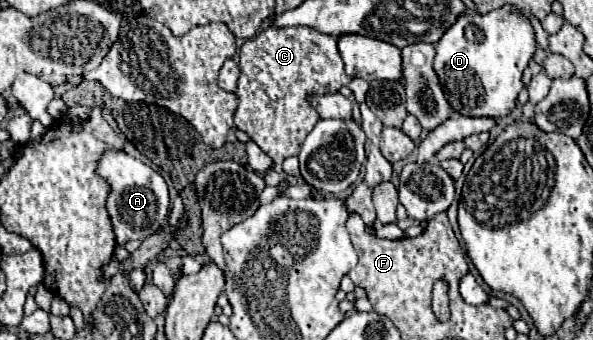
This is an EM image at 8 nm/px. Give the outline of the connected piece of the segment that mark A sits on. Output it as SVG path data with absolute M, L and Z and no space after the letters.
M106 149L98 161L96 173L106 179L110 193L106 199L106 209L116 229L116 241L126 243L130 239L146 239L156 233L168 215L168 187L160 173L152 171L142 161L130 157L118 149Z

